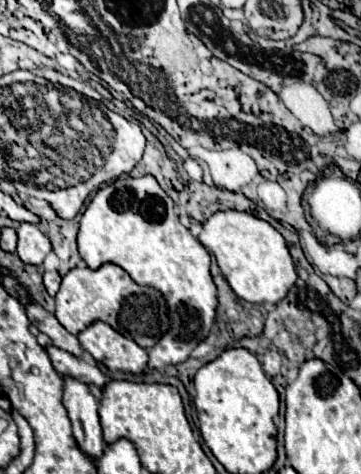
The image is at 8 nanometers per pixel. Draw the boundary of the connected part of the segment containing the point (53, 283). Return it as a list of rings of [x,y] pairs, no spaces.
[[[47,271],[47,273],[43,275],[43,283],[45,283],[47,293],[49,293],[51,297],[55,297],[57,291],[59,291],[59,285],[61,285],[61,277],[59,277],[57,271]]]

